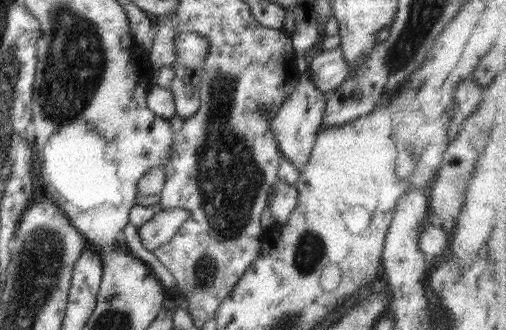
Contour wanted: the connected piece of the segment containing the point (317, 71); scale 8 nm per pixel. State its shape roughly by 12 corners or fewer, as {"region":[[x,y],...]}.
{"region":[[323,49],[308,66],[325,95],[350,75],[343,49]]}

